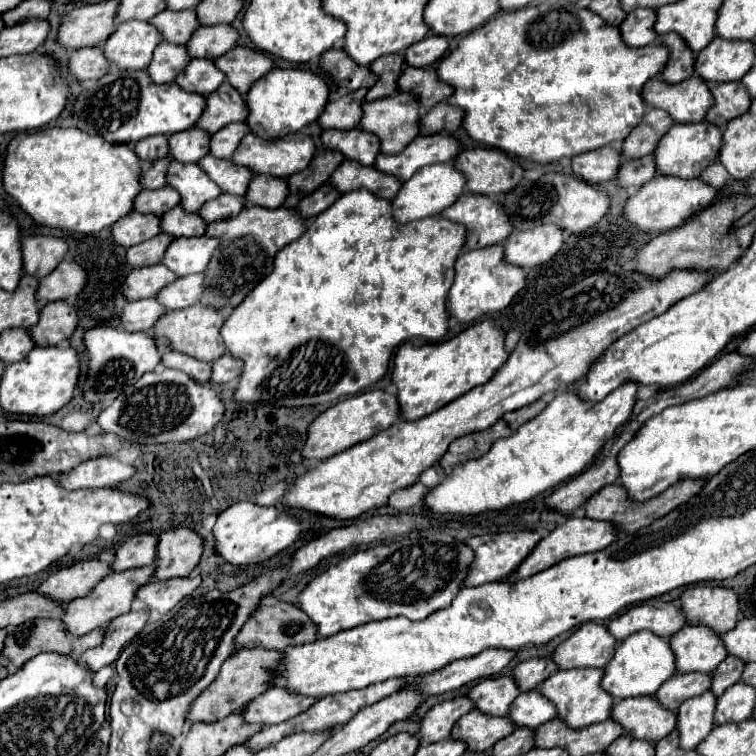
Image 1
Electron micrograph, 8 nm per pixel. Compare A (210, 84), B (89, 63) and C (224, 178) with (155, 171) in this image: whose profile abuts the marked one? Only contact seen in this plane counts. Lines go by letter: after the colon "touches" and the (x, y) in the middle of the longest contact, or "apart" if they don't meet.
A: apart
B: apart
C: apart

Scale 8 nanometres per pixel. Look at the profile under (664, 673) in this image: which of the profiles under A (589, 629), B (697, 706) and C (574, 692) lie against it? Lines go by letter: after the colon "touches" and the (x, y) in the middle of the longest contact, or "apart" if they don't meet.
A: touches (612, 656)
B: apart
C: touches (603, 688)

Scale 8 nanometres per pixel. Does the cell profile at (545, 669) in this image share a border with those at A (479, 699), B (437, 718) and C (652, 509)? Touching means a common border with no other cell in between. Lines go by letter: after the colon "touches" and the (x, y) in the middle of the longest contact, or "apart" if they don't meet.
A: touches (515, 683)
B: apart
C: apart

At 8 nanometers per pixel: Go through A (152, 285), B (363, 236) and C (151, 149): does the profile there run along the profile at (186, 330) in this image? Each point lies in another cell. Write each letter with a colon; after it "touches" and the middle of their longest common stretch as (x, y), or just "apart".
A: apart
B: touches (220, 334)
C: apart

